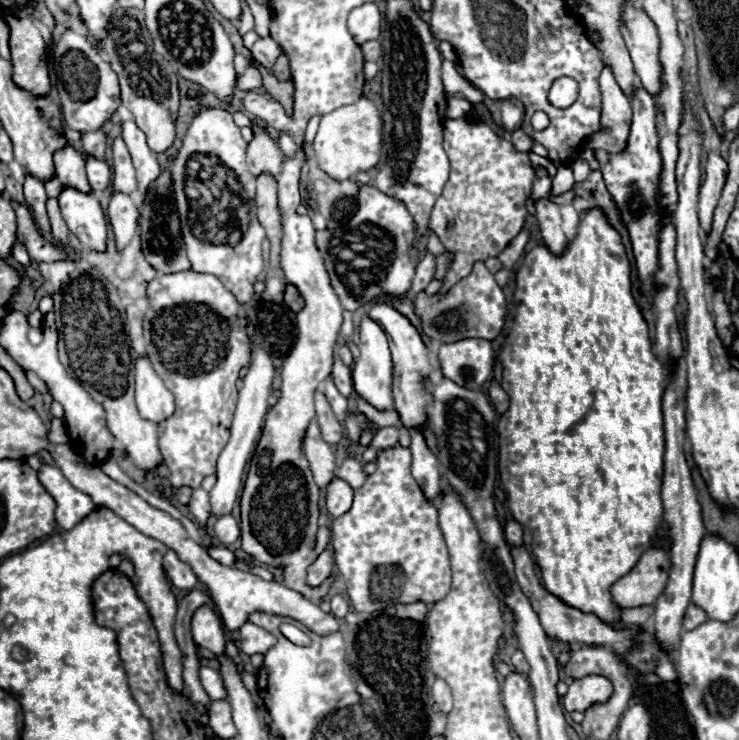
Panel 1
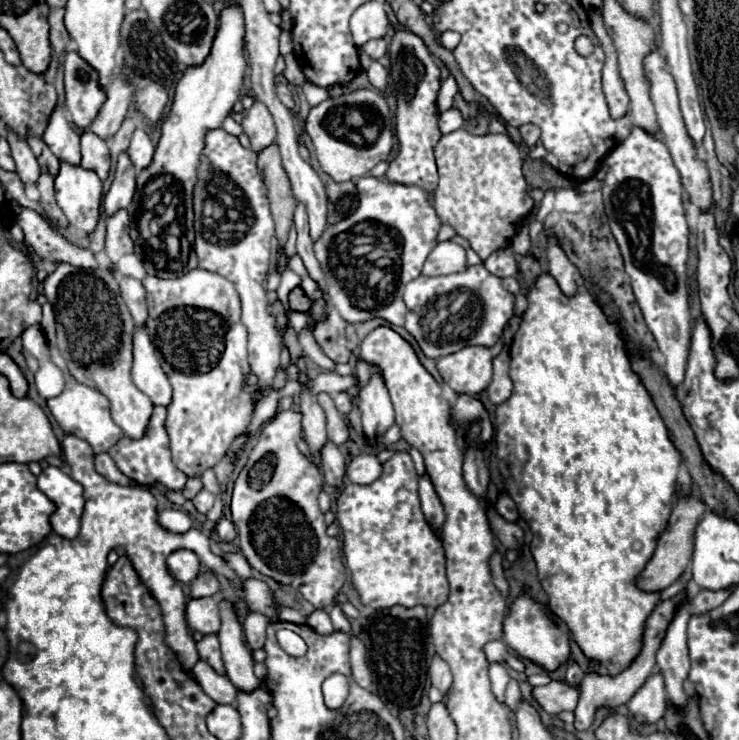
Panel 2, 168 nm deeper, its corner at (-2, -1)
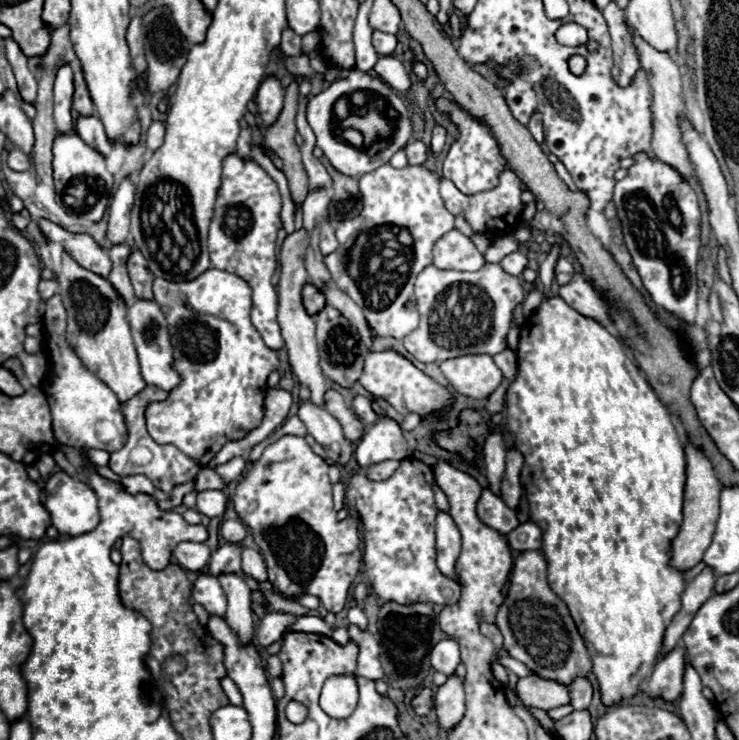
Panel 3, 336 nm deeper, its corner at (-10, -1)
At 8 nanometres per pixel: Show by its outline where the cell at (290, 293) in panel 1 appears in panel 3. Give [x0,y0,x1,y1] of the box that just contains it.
[302,283,326,315]

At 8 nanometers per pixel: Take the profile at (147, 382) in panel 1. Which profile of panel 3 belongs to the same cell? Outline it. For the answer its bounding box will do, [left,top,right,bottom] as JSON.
[128,301,180,391]

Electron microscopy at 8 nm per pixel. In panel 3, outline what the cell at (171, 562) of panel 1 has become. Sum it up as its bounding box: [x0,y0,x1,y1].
[174,543,210,573]

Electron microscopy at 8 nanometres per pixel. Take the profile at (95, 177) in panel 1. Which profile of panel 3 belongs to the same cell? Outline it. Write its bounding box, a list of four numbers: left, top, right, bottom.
[76,115,112,157]

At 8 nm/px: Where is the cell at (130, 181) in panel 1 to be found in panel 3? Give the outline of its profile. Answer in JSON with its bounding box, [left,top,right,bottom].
[106,177,136,243]

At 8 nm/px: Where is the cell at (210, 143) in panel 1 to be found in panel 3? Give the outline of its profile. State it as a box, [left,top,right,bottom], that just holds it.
[208,151,284,351]

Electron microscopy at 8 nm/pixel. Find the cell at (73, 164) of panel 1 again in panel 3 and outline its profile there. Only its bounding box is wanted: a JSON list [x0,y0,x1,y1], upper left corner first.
[54,65,76,135]

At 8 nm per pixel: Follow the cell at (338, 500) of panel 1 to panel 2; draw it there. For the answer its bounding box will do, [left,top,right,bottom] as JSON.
[320,441,346,487]

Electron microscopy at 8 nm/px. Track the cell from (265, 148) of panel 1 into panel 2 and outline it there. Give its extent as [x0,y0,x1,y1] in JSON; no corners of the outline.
[242,101,276,151]

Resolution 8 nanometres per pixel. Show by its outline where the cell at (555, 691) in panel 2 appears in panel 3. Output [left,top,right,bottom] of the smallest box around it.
[516,675,570,711]

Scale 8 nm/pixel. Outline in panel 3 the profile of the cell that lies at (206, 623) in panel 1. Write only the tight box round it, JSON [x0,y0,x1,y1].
[192,573,226,617]

